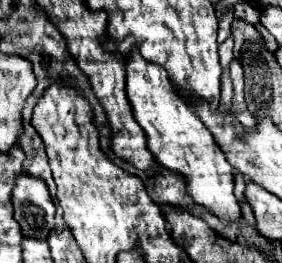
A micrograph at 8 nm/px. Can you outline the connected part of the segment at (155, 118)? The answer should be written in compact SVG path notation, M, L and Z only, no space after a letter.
M131 48L125 60L127 72L127 98L133 108L133 116L147 134L147 146L165 168L185 176L187 192L197 204L207 206L213 214L225 222L235 222L241 216L241 208L233 194L233 166L213 140L211 132L197 120L193 108L183 100L175 84L169 80L166 70L151 64L139 54L139 48Z

